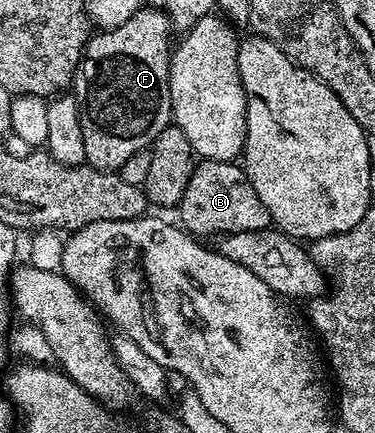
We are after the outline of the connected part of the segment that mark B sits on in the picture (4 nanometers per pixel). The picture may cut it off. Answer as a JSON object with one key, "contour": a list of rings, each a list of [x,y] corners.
{"contour":[[[199,161],[192,172],[192,180],[188,180],[188,188],[184,188],[176,213],[182,217],[181,229],[195,236],[256,232],[272,226],[268,208],[264,208],[260,196],[256,196],[256,188],[252,188],[245,169],[234,162]]]}

